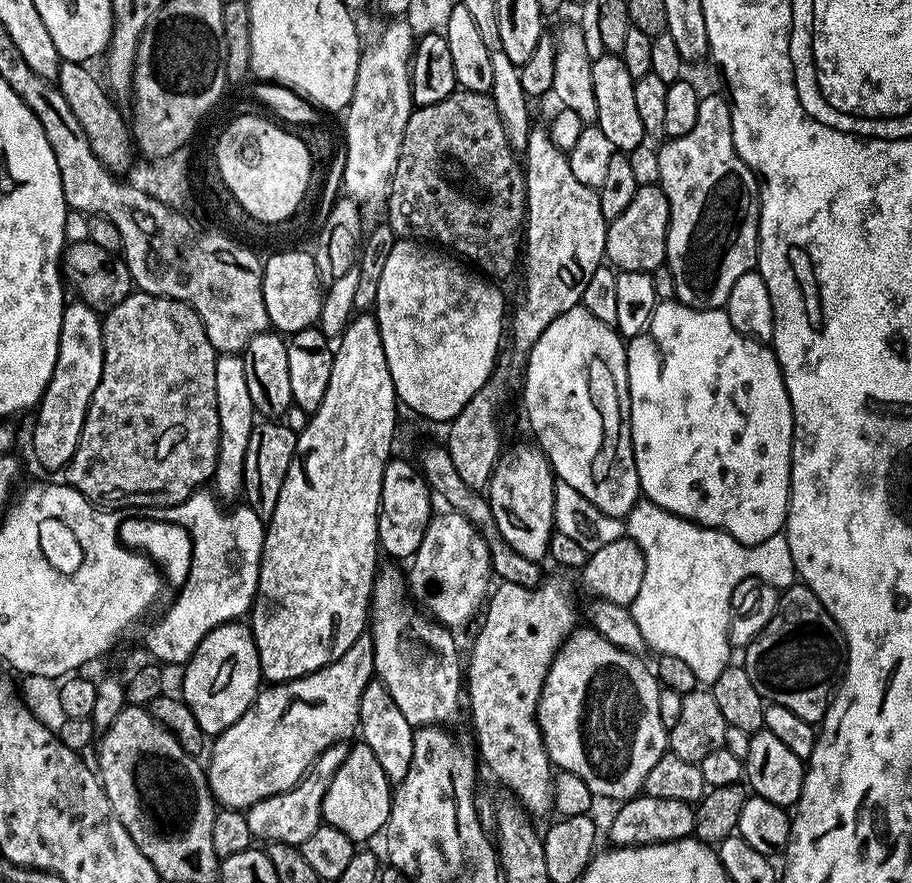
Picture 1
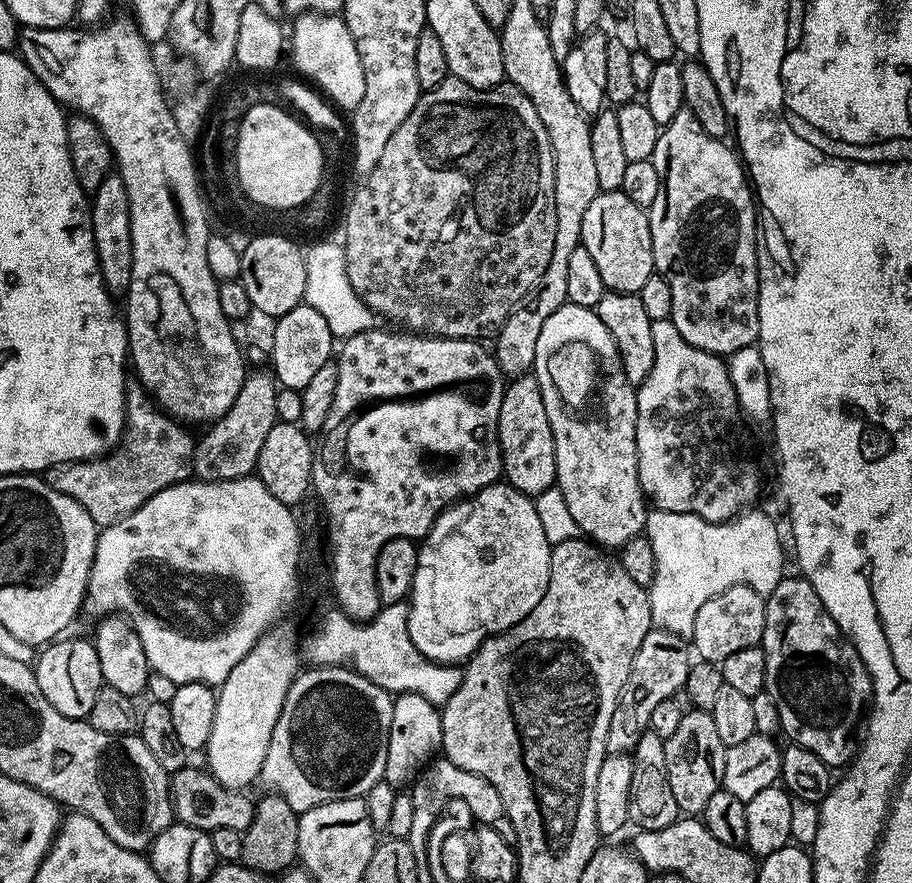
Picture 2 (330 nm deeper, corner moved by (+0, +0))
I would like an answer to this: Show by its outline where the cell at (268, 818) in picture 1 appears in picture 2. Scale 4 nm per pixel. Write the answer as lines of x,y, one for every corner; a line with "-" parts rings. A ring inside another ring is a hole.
312,666
301,671
286,694
282,714
278,714
260,771
262,780
298,814
326,802
367,797
371,788
384,779
393,699
393,693
374,686
347,666

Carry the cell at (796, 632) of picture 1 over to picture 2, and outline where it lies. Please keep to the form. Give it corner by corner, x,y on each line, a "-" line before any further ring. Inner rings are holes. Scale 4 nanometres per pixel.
789,575
787,578
780,580
778,586
774,586
774,590
766,597
764,602
764,609
766,610
766,626
764,627
764,638
762,641
762,647
766,654
766,682
764,683
764,691
770,694
770,698
774,698
774,706
778,706
778,718
780,719
783,735
788,735
787,739
791,743
802,746
814,754
818,754
818,758
822,758
822,762
826,762
829,768
840,770
853,759
854,740
852,744
852,731
855,730
856,723
859,720
861,723
862,717
869,707
870,697
872,696
872,679
868,676
866,666
862,662
856,647
845,636
843,630
838,626
838,622
834,622
834,618
830,618
826,606
822,606
822,598
818,598
814,586
810,586
810,582
799,575
796,575
797,577
791,576

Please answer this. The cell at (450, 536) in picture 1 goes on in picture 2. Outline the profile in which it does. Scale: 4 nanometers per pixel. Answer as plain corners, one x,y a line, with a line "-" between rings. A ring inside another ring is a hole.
497,482
484,487
475,495
465,497
463,500
452,504
451,507
444,509
419,545
418,569
415,571
410,593
410,607
408,609
410,638
414,642
414,646
418,646
420,655
425,656
428,660
434,660
438,664
452,666
457,662
467,661
489,636
494,636
498,632
505,632
506,629
522,622
522,618
526,618
526,614
530,614
530,610
534,610
534,606
538,606
538,602
542,602
542,594
546,594
546,586
550,582
551,557
552,547
546,541
546,534
543,533
542,522
539,521
535,501
522,494
517,488
508,485
507,482

